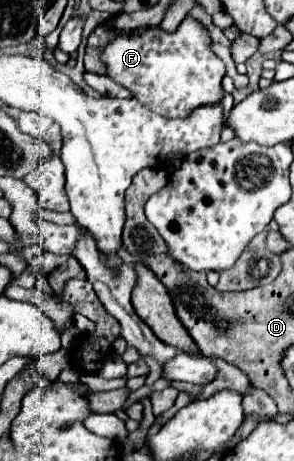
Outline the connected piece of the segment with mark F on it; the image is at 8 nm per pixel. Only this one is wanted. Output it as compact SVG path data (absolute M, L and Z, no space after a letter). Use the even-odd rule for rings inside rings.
M184 18L180 28L174 34L168 34L164 30L156 28L142 28L134 30L132 34L118 36L106 50L102 52L102 60L108 66L108 76L128 88L136 100L140 100L144 106L148 106L152 112L166 116L166 118L186 118L190 116L196 108L208 106L208 104L218 104L224 98L222 90L222 78L226 74L224 62L210 50L210 36L206 30L192 18Z

